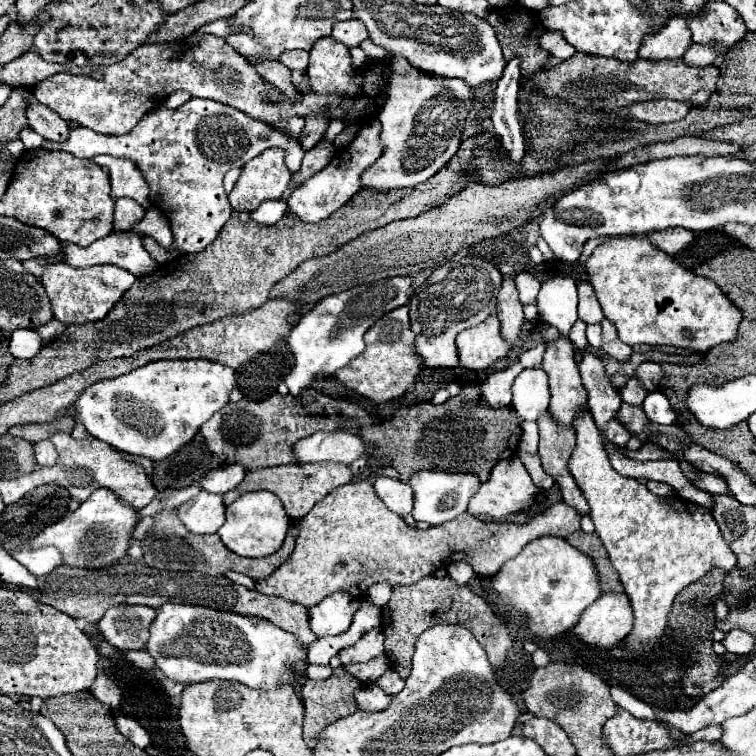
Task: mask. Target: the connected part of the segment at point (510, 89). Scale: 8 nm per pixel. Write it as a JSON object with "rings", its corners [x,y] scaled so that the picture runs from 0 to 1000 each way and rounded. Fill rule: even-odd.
{"rings":[[[679,77],[665,101],[657,106],[655,124],[652,124],[652,151],[649,161],[657,177],[663,177],[665,193],[673,198],[679,217],[687,217],[694,206],[694,183],[689,175],[687,148],[684,148],[684,127],[689,116],[687,101],[687,77]]]}

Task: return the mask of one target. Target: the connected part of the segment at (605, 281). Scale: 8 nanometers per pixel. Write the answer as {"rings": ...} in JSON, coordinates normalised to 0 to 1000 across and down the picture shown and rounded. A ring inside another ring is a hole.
{"rings":[[[856,312],[806,315],[792,323],[776,347],[776,360],[803,421],[795,426],[798,463],[819,479],[827,479],[832,458],[843,455],[935,466],[948,455],[970,452],[983,423],[983,413],[962,397],[962,389],[943,370],[919,365],[882,333],[866,328]]]}

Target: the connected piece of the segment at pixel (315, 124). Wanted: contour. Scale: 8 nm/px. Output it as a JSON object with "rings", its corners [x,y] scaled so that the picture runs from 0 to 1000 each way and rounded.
{"rings":[[[411,151],[411,153],[403,156],[403,169],[396,177],[396,190],[403,201],[411,198],[427,183],[427,177],[433,172],[433,164],[435,164],[435,159],[427,151]]]}

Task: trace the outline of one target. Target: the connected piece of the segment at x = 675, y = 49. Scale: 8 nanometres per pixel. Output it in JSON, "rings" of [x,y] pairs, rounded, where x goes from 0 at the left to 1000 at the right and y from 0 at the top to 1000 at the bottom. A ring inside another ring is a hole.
{"rings":[[[890,21],[882,34],[877,34],[869,45],[858,45],[851,50],[845,63],[845,77],[856,79],[890,79],[906,71],[914,61],[914,40],[901,21]]]}

